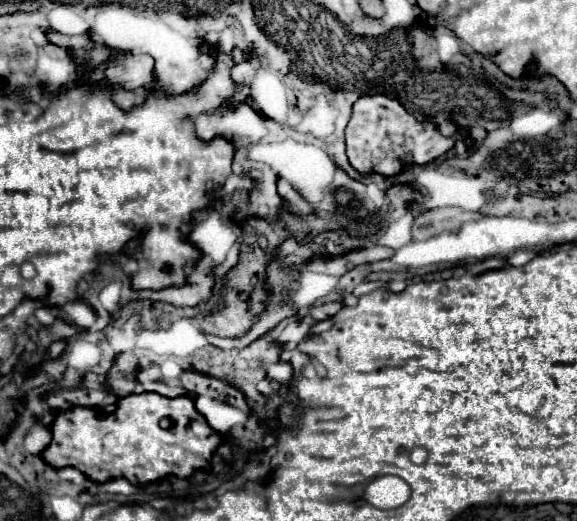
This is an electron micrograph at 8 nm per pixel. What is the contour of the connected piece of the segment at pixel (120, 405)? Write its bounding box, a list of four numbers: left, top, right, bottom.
[41,393,221,485]

